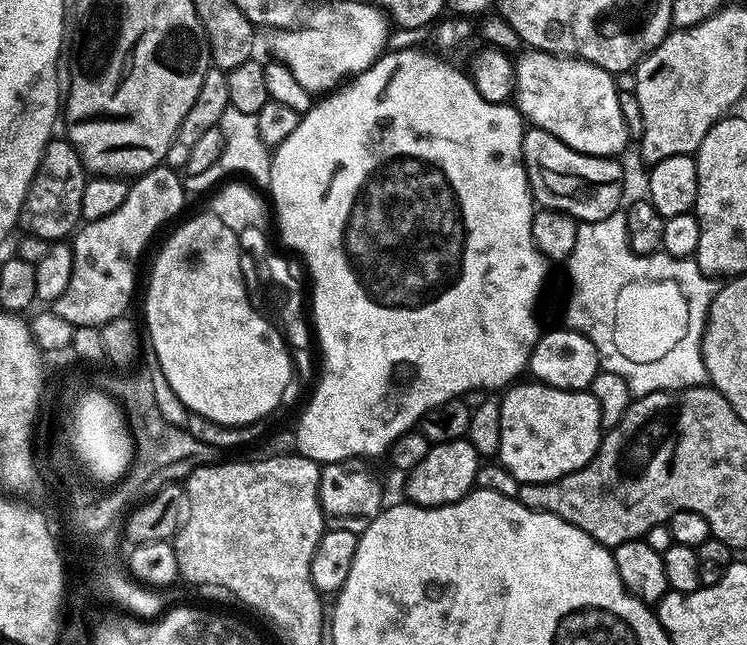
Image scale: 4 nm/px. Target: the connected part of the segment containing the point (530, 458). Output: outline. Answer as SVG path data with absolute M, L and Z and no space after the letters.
M516 382L499 397L499 463L521 484L550 482L586 466L600 448L600 407L591 391L571 392L549 384Z

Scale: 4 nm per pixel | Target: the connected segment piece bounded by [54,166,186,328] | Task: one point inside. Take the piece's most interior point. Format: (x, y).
(106, 251)

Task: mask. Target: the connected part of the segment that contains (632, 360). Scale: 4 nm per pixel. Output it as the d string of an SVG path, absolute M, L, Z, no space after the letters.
M621 210L610 214L610 218L586 220L580 224L578 239L574 242L574 250L568 255L566 267L568 267L568 280L572 283L572 293L569 294L568 305L564 308L563 323L573 332L582 334L586 338L590 338L590 342L594 342L594 346L600 355L601 369L605 372L618 374L618 378L622 378L626 382L626 386L632 391L633 397L639 398L651 392L679 392L682 388L695 388L709 383L704 359L700 353L700 339L704 333L704 322L708 318L708 308L716 296L718 284L715 279L707 276L697 266L695 259L677 258L668 255L663 250L649 256L640 256L630 246L628 241L628 214L627 211Z

